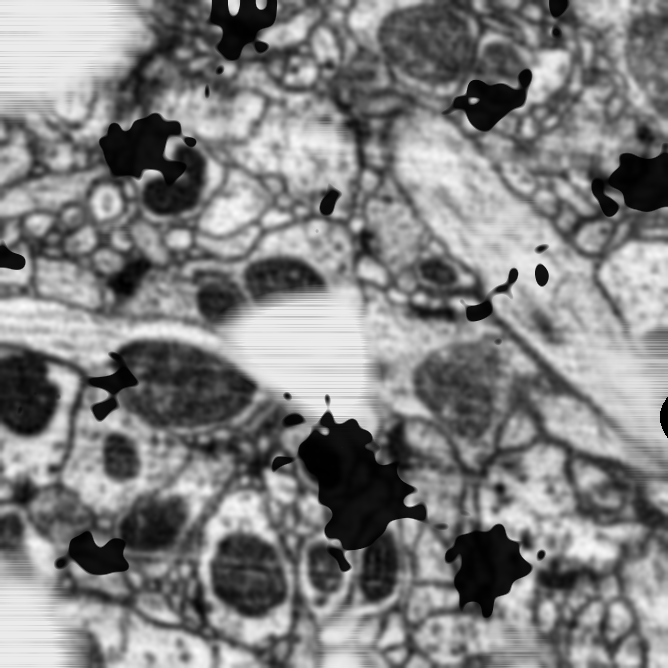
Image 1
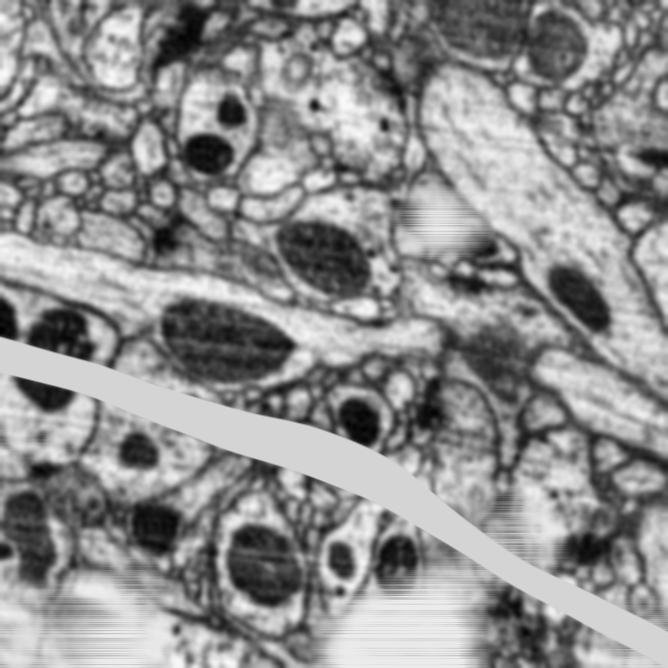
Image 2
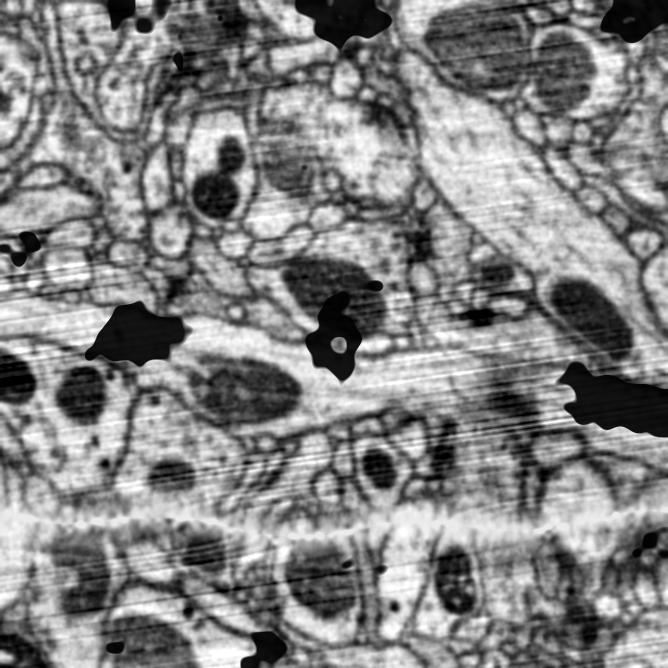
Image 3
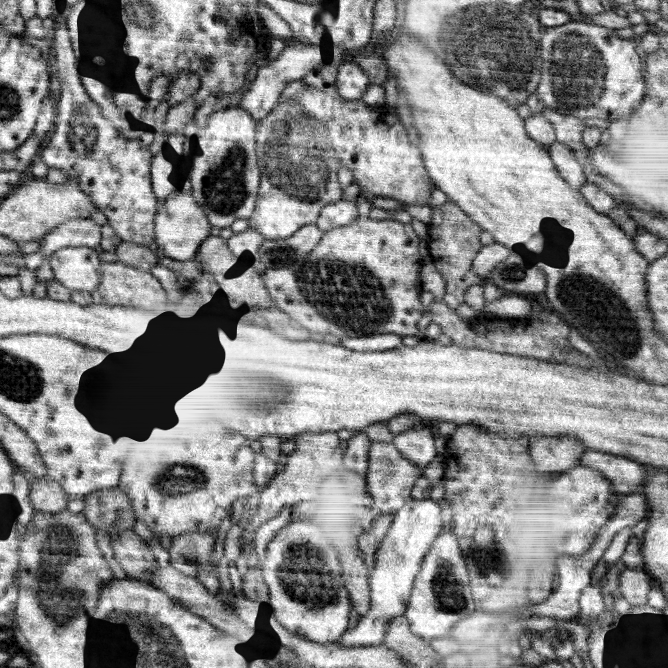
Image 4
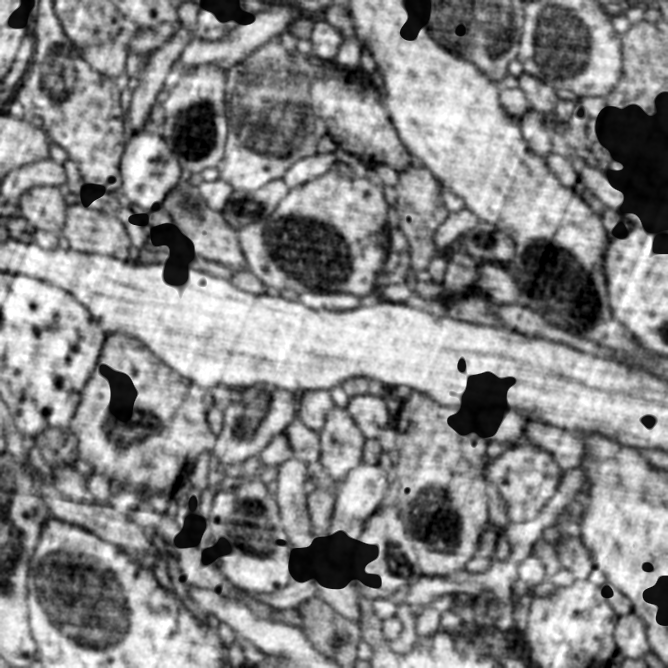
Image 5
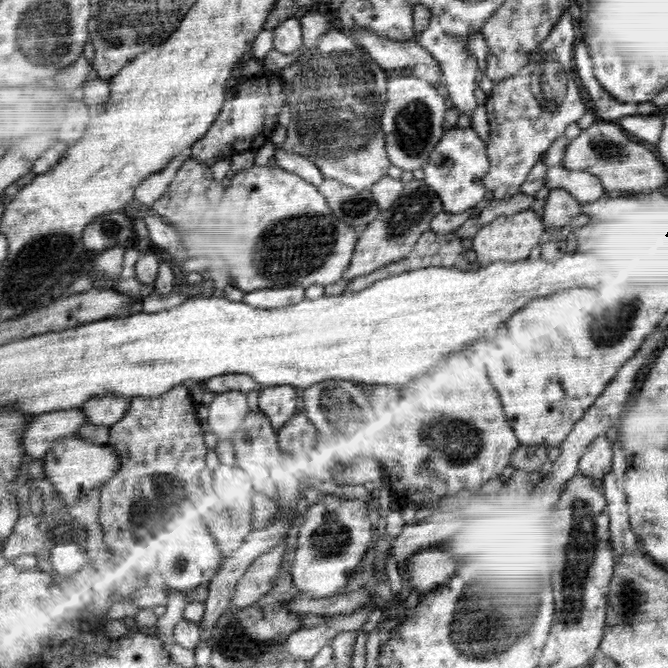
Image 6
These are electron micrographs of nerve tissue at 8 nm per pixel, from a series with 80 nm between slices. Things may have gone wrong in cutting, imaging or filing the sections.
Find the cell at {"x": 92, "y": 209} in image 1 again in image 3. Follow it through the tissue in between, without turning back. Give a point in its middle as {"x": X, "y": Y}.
{"x": 157, "y": 190}

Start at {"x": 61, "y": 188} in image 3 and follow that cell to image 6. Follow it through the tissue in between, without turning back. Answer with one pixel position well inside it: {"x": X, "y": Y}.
{"x": 602, "y": 150}

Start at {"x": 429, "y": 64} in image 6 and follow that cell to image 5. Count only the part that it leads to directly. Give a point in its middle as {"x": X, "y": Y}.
{"x": 256, "y": 29}

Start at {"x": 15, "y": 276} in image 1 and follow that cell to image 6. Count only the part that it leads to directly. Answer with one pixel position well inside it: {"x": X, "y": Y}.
{"x": 560, "y": 207}

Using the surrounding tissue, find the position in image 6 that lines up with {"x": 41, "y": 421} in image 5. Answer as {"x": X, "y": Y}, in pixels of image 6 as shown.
{"x": 541, "y": 436}

